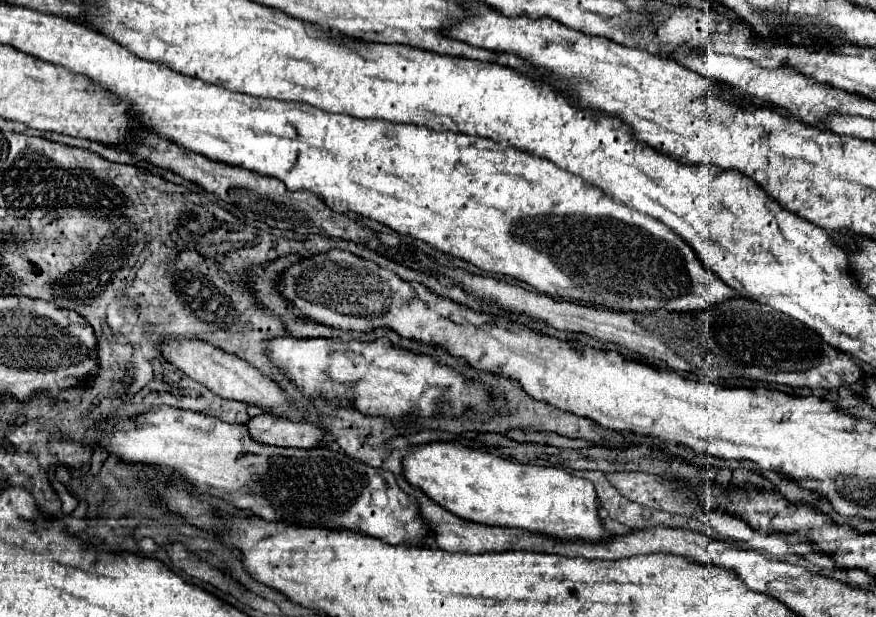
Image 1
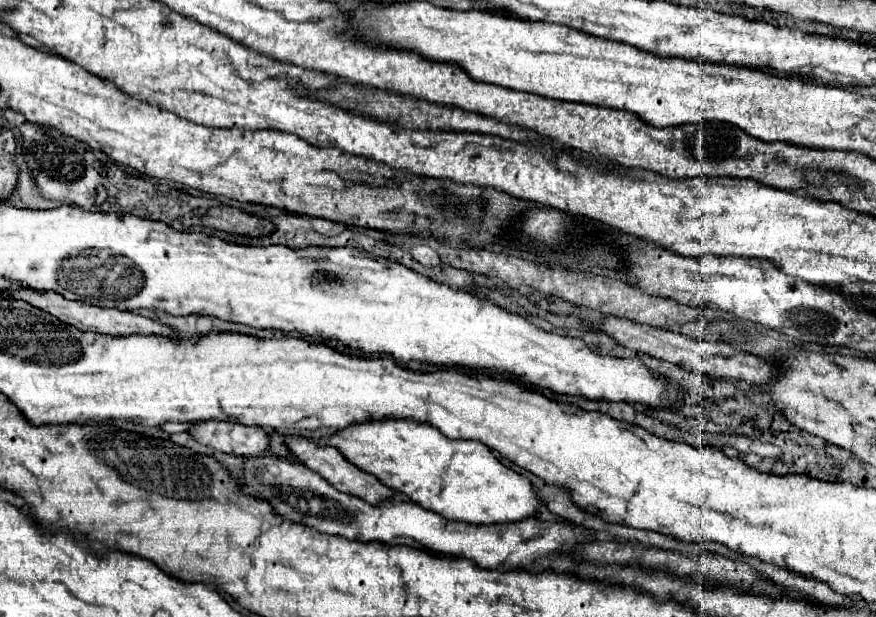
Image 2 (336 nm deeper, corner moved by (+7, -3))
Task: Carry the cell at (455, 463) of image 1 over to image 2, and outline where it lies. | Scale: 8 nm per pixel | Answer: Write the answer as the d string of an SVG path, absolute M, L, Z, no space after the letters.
M388 418L388 420L366 420L362 424L352 424L344 430L338 430L336 434L332 436L326 436L326 438L314 438L320 446L334 446L340 450L340 454L350 462L354 464L356 468L368 472L368 474L374 474L384 486L390 486L392 490L398 490L402 494L406 494L412 502L420 504L422 508L428 508L428 510L434 510L442 516L446 516L448 520L462 520L462 522L470 522L470 524L500 524L500 522L518 522L522 518L530 518L538 512L538 496L534 496L534 488L532 484L528 482L528 478L524 478L522 474L506 468L494 454L488 446L484 446L482 442L476 442L476 440L452 440L452 438L446 438L436 426L430 426L430 424L420 424L416 420L396 420L396 418Z

